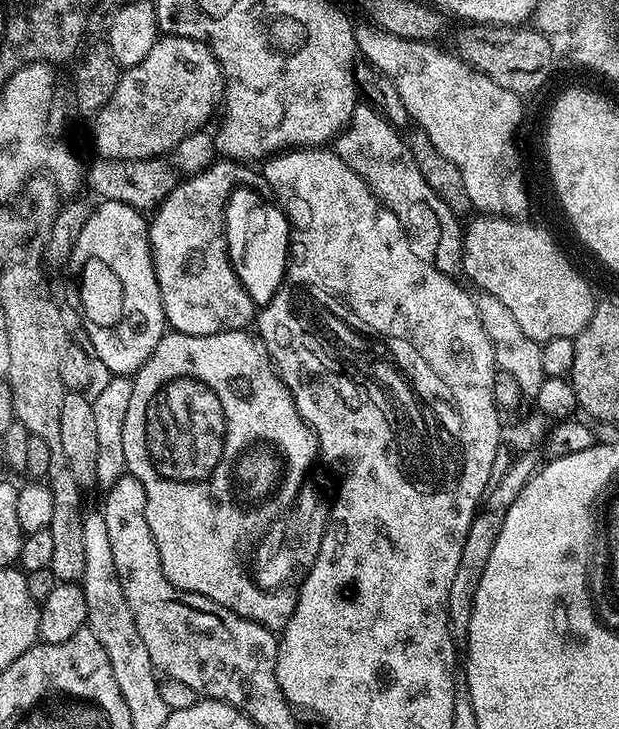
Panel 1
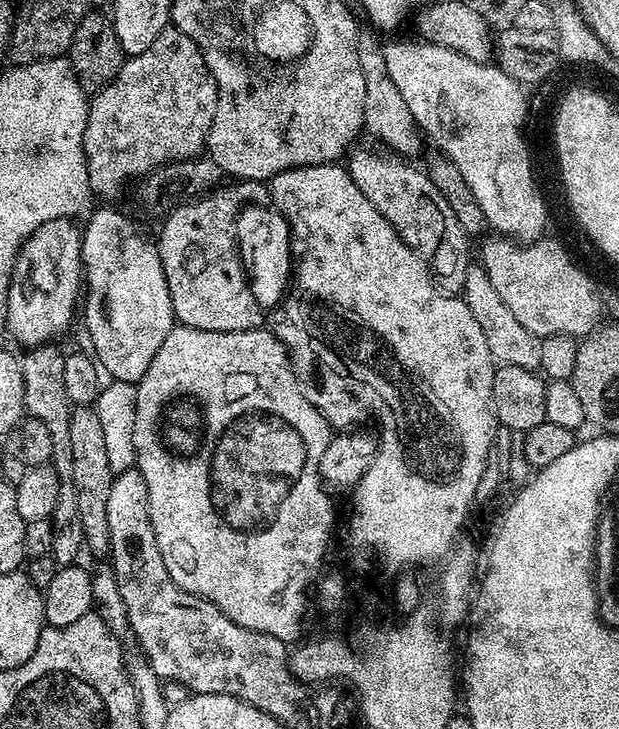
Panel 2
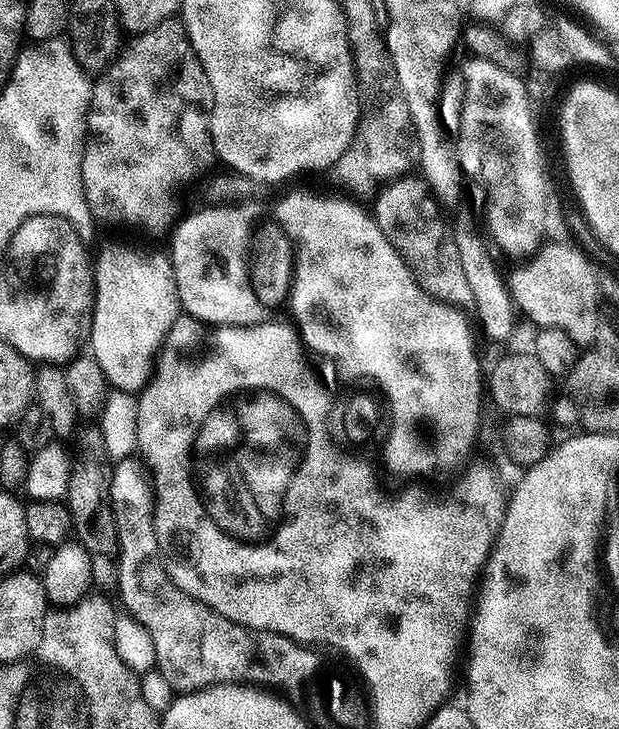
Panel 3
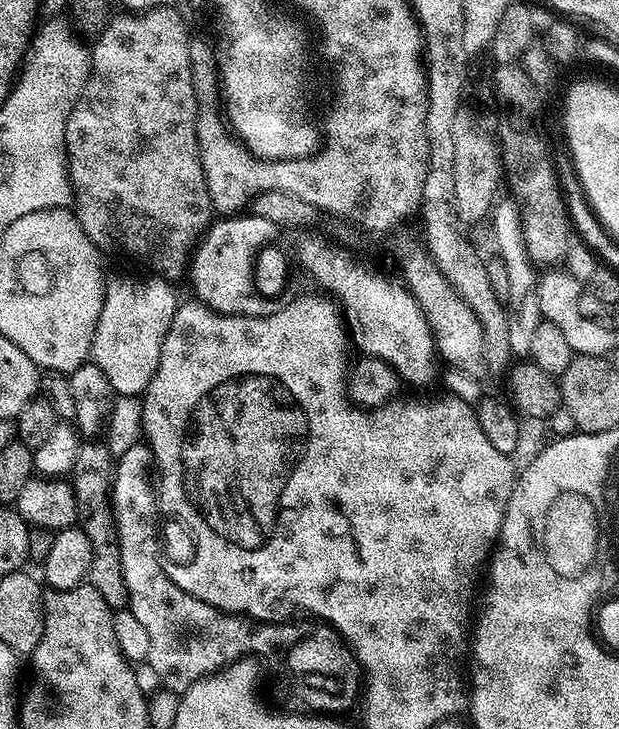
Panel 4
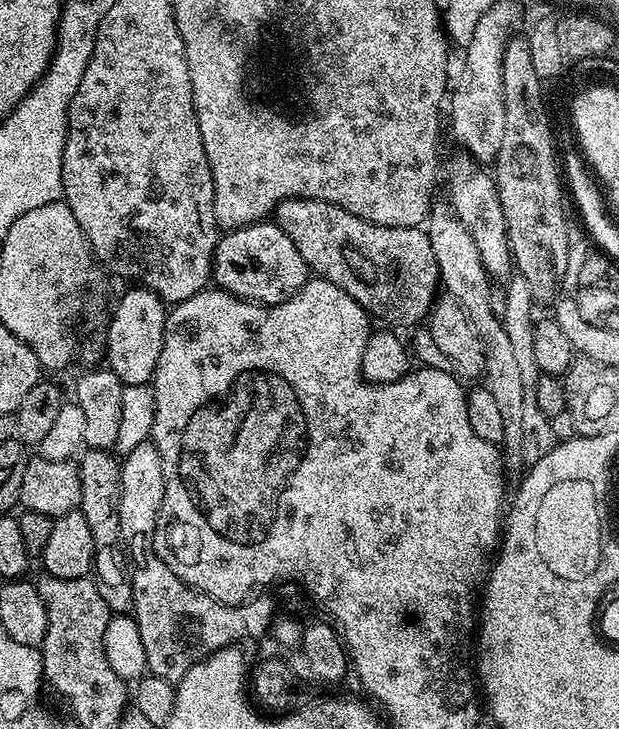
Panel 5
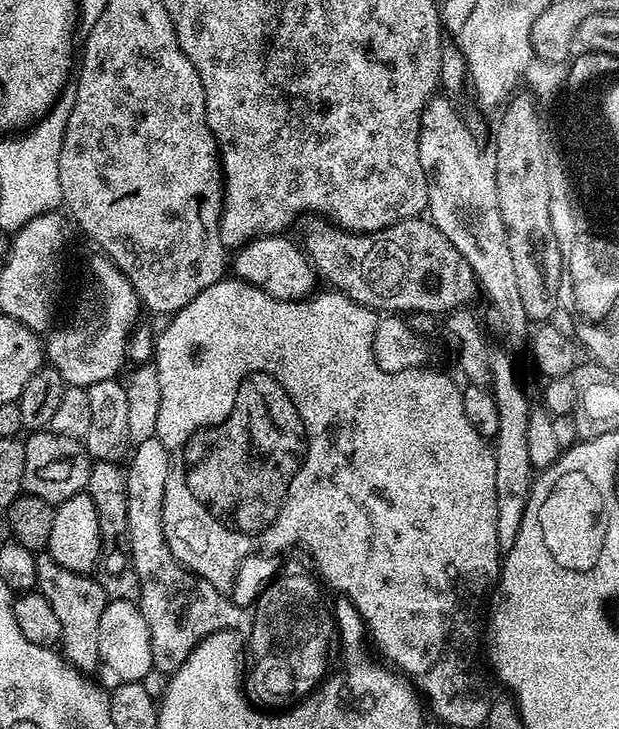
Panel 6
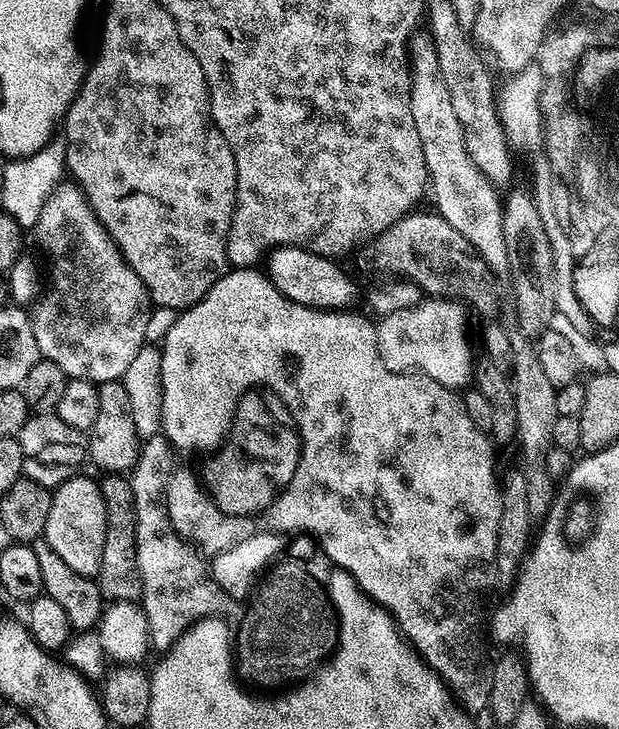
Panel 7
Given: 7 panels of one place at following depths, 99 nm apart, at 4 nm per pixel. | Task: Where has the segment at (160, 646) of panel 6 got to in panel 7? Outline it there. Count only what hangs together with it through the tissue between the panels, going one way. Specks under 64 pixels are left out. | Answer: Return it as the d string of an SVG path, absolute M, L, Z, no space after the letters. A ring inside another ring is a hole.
M157 434L147 437L141 443L136 465L130 473L136 511L136 557L140 571L140 600L148 623L148 639L151 647L157 648L157 653L160 654L167 652L175 644L176 639L192 624L206 619L207 616L232 618L236 608L238 612L238 602L226 590L222 590L222 586L214 580L205 557L183 536L178 535L170 522L166 497L168 479L172 477L172 469L176 467L176 461L172 443L163 434Z

